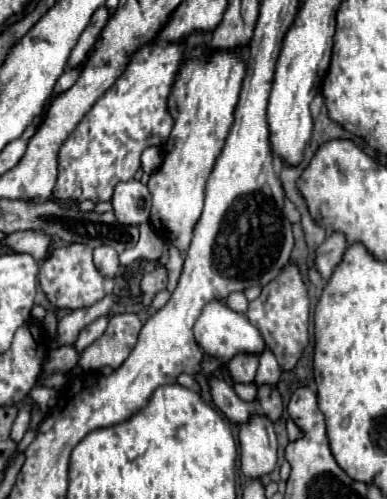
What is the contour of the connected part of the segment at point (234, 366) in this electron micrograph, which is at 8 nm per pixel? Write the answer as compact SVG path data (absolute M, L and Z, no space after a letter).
M241 352L241 354L235 354L235 356L229 360L231 378L233 378L235 382L241 382L241 384L253 384L253 382L255 382L257 366L259 366L257 354Z

